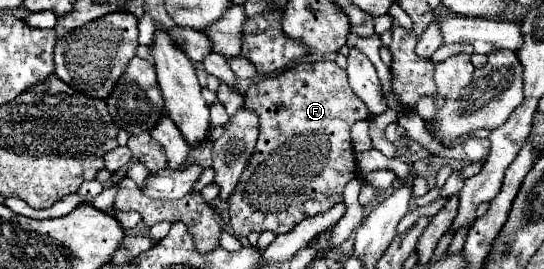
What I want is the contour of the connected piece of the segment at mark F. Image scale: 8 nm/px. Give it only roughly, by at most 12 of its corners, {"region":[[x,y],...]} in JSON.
{"region":[[333,61],[257,79],[229,225],[289,233],[357,177],[365,103]]}

